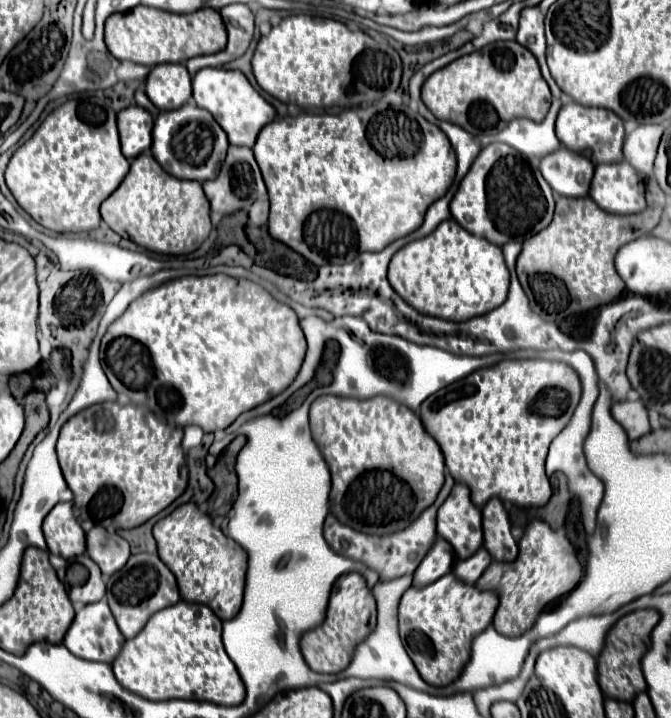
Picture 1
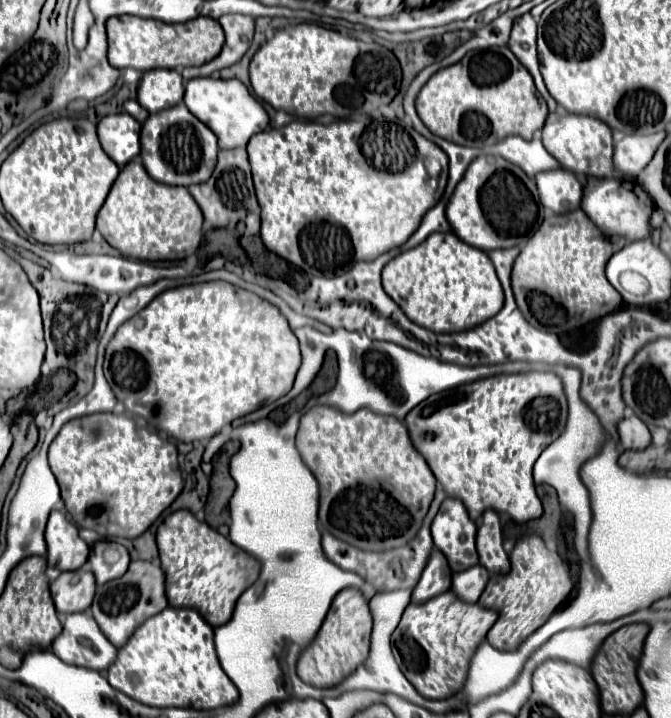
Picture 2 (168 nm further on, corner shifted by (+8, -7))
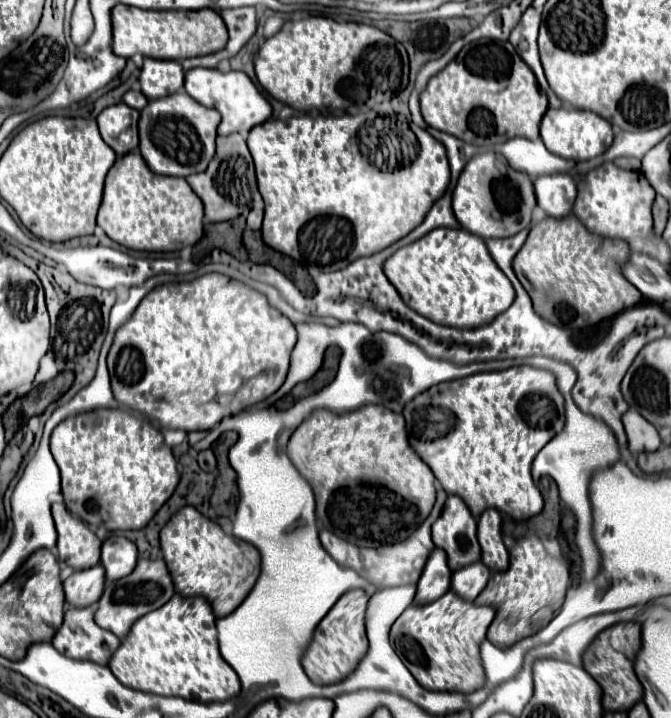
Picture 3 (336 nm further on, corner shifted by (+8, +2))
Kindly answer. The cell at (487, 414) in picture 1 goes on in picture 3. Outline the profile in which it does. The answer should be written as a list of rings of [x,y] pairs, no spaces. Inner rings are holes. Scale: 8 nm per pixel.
[[[521,365],[505,371],[475,373],[463,379],[439,383],[411,399],[403,409],[403,417],[407,421],[409,443],[415,453],[431,467],[445,493],[459,495],[467,503],[475,519],[479,519],[483,509],[489,507],[503,511],[517,521],[525,521],[541,513],[543,497],[533,483],[531,463],[565,425],[563,395],[555,385],[553,373]]]

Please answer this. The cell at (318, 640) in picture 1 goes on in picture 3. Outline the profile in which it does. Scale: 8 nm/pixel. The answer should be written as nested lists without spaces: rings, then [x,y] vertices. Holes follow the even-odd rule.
[[[361,589],[347,591],[333,609],[323,617],[315,629],[315,637],[303,655],[303,669],[307,677],[317,685],[333,685],[349,677],[357,663],[367,653],[367,635],[365,635],[365,609],[369,597]]]

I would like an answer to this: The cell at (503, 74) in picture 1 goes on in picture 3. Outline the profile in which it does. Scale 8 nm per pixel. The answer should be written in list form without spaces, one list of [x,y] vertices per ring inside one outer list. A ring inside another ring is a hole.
[[[481,39],[481,43],[465,45],[459,55],[429,83],[421,93],[421,113],[429,127],[451,133],[461,141],[477,145],[481,149],[491,149],[497,143],[503,143],[511,137],[539,139],[539,123],[547,111],[547,95],[539,89],[533,71],[517,55],[515,47],[507,41]]]

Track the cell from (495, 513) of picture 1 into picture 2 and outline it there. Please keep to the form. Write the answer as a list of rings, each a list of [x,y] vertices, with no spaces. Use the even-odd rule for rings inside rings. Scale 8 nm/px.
[[[485,510],[479,522],[477,530],[477,552],[479,562],[489,572],[495,574],[507,574],[509,572],[509,556],[503,550],[503,538],[501,538],[501,522],[495,510]]]

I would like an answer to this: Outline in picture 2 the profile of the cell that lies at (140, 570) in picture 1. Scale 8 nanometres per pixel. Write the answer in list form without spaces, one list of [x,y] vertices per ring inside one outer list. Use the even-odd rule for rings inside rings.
[[[137,560],[129,564],[127,572],[121,578],[105,582],[103,586],[97,588],[91,612],[93,618],[99,622],[103,634],[107,634],[107,640],[113,646],[121,648],[137,626],[141,626],[147,618],[161,612],[163,608],[167,608],[167,598],[165,598],[165,576],[159,562]]]

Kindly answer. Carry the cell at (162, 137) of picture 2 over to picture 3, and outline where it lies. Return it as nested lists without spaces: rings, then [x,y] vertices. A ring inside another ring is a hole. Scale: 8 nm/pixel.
[[[181,89],[169,97],[153,99],[139,117],[139,149],[149,169],[159,175],[187,177],[207,169],[215,155],[215,137],[221,117],[215,109],[199,105]]]

